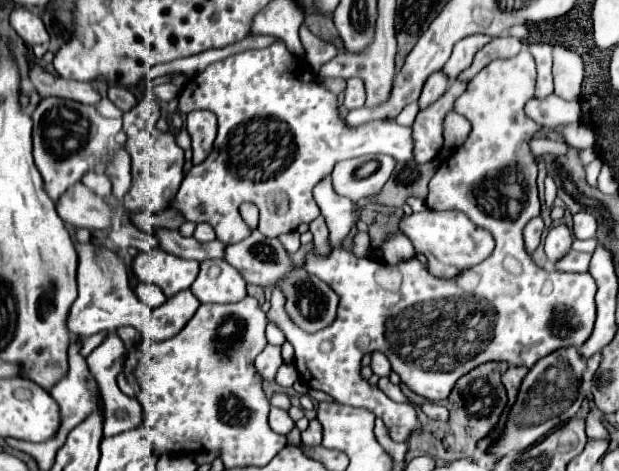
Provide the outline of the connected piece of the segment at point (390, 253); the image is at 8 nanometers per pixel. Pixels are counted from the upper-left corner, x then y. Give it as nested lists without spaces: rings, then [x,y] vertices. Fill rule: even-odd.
[[[387,232],[385,238],[383,238],[383,244],[379,246],[379,250],[383,252],[383,258],[389,264],[401,262],[401,260],[415,254],[411,240],[403,232]]]

